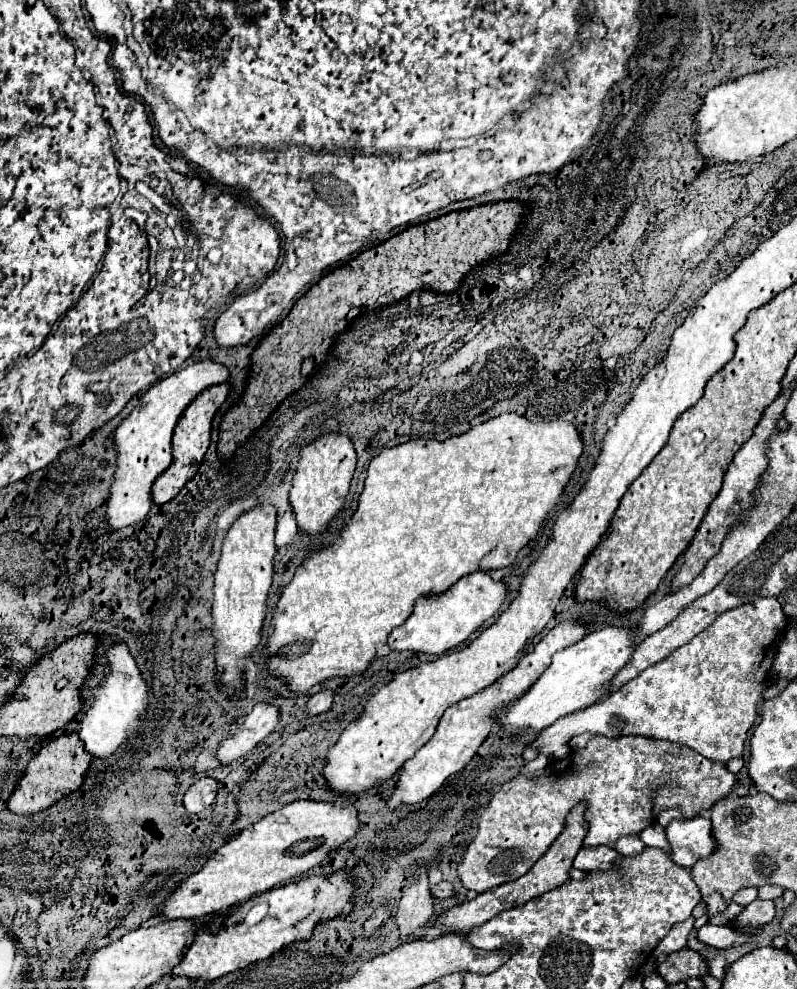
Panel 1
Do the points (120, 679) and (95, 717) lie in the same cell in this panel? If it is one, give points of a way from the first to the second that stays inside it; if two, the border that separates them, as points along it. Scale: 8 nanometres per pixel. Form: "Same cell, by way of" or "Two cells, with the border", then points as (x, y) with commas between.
Same cell, by way of (112, 698)

